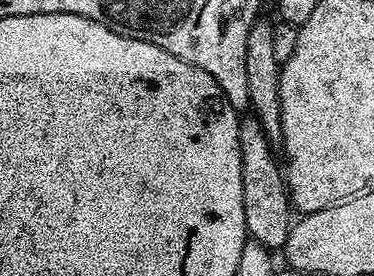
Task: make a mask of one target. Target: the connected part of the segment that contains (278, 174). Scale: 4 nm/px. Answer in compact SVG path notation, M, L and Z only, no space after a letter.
M248 115L248 118L245 116L241 120L238 143L242 151L242 211L246 211L249 238L262 243L269 251L283 250L294 224L294 206L292 198L288 195L286 173L278 160L277 150L276 153L272 150L275 149L273 142L268 140L266 131L262 131L262 123L254 115Z

